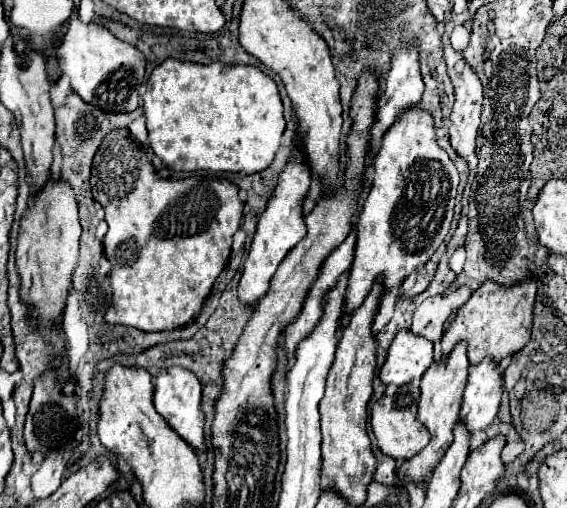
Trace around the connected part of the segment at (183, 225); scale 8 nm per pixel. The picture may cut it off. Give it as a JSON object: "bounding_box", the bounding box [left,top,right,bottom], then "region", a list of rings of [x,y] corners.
{"bounding_box":[90,128,244,332],"region":[[[126,128],[114,130],[102,140],[94,156],[90,186],[94,200],[98,200],[106,212],[104,220],[108,224],[104,254],[112,264],[110,286],[114,304],[106,311],[105,320],[113,325],[132,326],[142,332],[176,330],[192,322],[200,314],[208,292],[224,270],[230,256],[232,236],[240,228],[244,204],[238,198],[238,186],[224,178],[158,178],[146,150],[130,138]]]}

